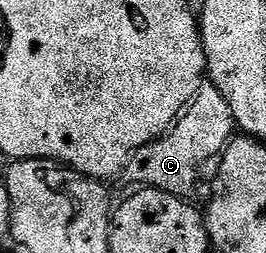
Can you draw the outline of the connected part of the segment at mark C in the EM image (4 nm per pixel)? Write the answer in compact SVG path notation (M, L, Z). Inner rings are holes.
M204 82L170 129L157 140L142 145L131 153L126 167L121 171L120 179L122 178L124 183L132 184L131 186L136 188L154 189L178 197L191 197L190 194L198 182L198 172L202 160L208 160L212 157L215 159L225 149L235 132L234 117L228 102L213 83Z

